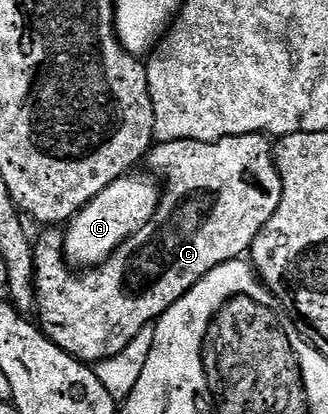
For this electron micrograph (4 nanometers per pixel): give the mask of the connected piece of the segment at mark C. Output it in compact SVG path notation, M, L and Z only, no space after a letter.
M259 132L246 134L245 136L227 136L214 142L165 140L157 143L149 151L146 157L146 164L149 164L157 172L157 174L155 173L157 177L164 176L165 182L168 183L166 185L163 180L164 185L160 204L157 206L153 217L142 225L128 240L118 245L103 264L97 267L89 267L87 270L81 272L73 270L65 259L65 233L60 230L41 231L34 243L36 257L32 265L36 267L36 308L38 309L38 313L40 312L40 320L38 319L39 327L59 348L66 350L66 354L70 354L76 360L84 361L89 366L95 366L101 360L109 360L118 354L122 354L122 350L126 350L126 346L130 346L131 340L142 331L142 326L155 324L162 314L166 314L166 310L170 310L170 306L174 306L174 302L178 302L194 285L202 282L202 278L206 278L206 274L210 274L210 270L214 270L231 260L241 259L251 249L254 238L258 238L258 234L264 229L266 222L270 222L270 218L278 210L278 202L282 198L282 190L284 189L280 172L276 168L273 141Z

